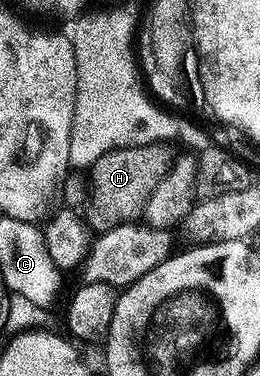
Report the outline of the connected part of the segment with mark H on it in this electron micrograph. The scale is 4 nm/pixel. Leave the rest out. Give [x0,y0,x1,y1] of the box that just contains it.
[85,142,173,233]

